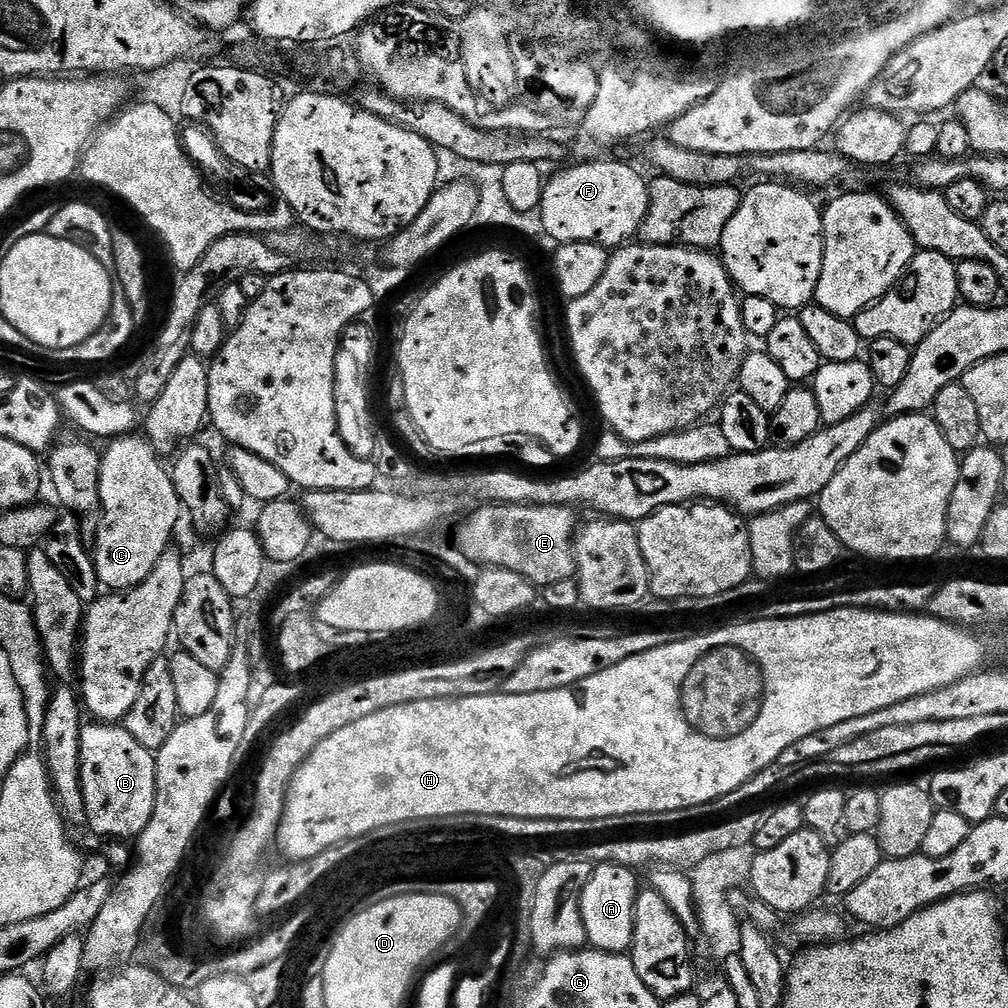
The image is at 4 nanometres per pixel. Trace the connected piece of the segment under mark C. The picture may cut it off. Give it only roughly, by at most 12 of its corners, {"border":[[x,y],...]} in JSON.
{"border":[[143,435],[100,458],[96,573],[105,589],[148,577],[182,505]]}

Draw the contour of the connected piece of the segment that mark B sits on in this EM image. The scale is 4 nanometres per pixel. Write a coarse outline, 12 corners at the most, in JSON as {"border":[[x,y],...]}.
{"border":[[119,723],[81,730],[87,827],[139,838],[154,814],[154,753]]}

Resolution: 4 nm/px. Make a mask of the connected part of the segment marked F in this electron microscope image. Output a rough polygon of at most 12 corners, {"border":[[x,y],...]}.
{"border":[[620,160],[547,177],[539,212],[557,245],[612,250],[639,233],[649,181]]}

